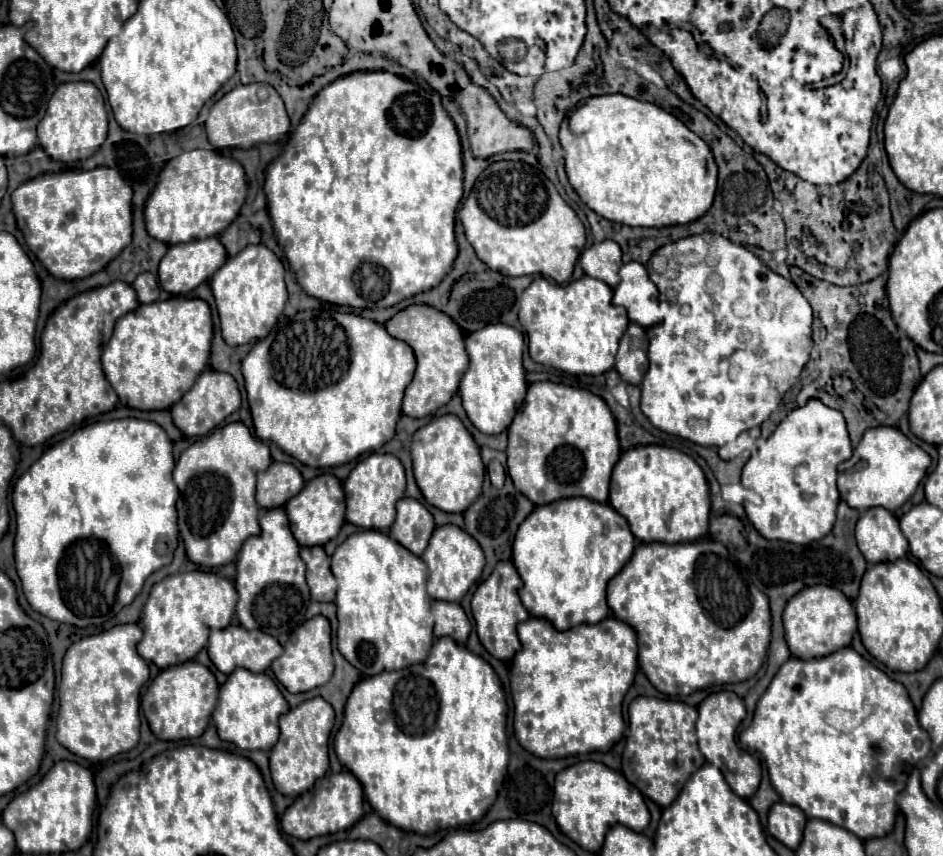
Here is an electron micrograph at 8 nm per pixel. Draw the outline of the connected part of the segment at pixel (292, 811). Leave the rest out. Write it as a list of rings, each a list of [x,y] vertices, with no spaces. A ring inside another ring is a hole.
[[[350,771],[326,773],[314,783],[310,791],[296,797],[296,801],[284,811],[280,825],[288,835],[298,839],[312,839],[312,837],[344,831],[344,829],[350,829],[356,821],[360,821],[362,799],[364,799],[362,785]]]

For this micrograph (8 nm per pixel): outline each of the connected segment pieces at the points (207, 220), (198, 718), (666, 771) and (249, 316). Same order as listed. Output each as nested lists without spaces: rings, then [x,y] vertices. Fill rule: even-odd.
[[[194,149],[170,159],[158,175],[158,183],[150,193],[144,209],[146,229],[154,239],[172,243],[186,243],[220,235],[228,223],[238,215],[246,199],[246,177],[242,165],[218,151]]]
[[[186,661],[160,671],[160,675],[148,685],[142,697],[142,711],[150,723],[152,733],[162,741],[180,741],[200,737],[210,721],[218,699],[218,681],[212,671],[198,663]]]
[[[636,697],[630,703],[626,749],[622,753],[622,773],[644,797],[652,799],[660,807],[668,807],[676,799],[676,795],[682,791],[692,771],[702,767],[706,761],[696,741],[696,727],[694,727],[696,717],[698,717],[697,708],[686,705],[682,701],[668,701],[668,699],[658,699],[658,697]]]
[[[248,245],[240,255],[226,259],[226,263],[210,279],[216,297],[222,337],[228,345],[242,345],[252,339],[262,339],[274,327],[286,303],[284,265],[266,245]]]

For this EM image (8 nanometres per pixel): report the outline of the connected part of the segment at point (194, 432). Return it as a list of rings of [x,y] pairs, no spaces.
[[[208,367],[206,371],[202,371],[198,375],[196,383],[184,395],[184,399],[180,399],[180,403],[172,405],[170,413],[172,413],[172,419],[174,419],[176,427],[184,435],[202,437],[208,431],[212,431],[218,423],[222,423],[238,407],[240,407],[240,391],[238,391],[238,383],[234,381],[234,377],[230,373],[222,373],[222,371],[216,371],[216,369]]]

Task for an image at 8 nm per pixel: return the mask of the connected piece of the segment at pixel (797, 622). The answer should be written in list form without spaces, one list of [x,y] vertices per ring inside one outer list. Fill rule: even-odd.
[[[812,585],[798,591],[784,607],[784,635],[792,657],[814,659],[830,655],[840,647],[850,645],[856,633],[856,613],[852,601],[836,587]]]

